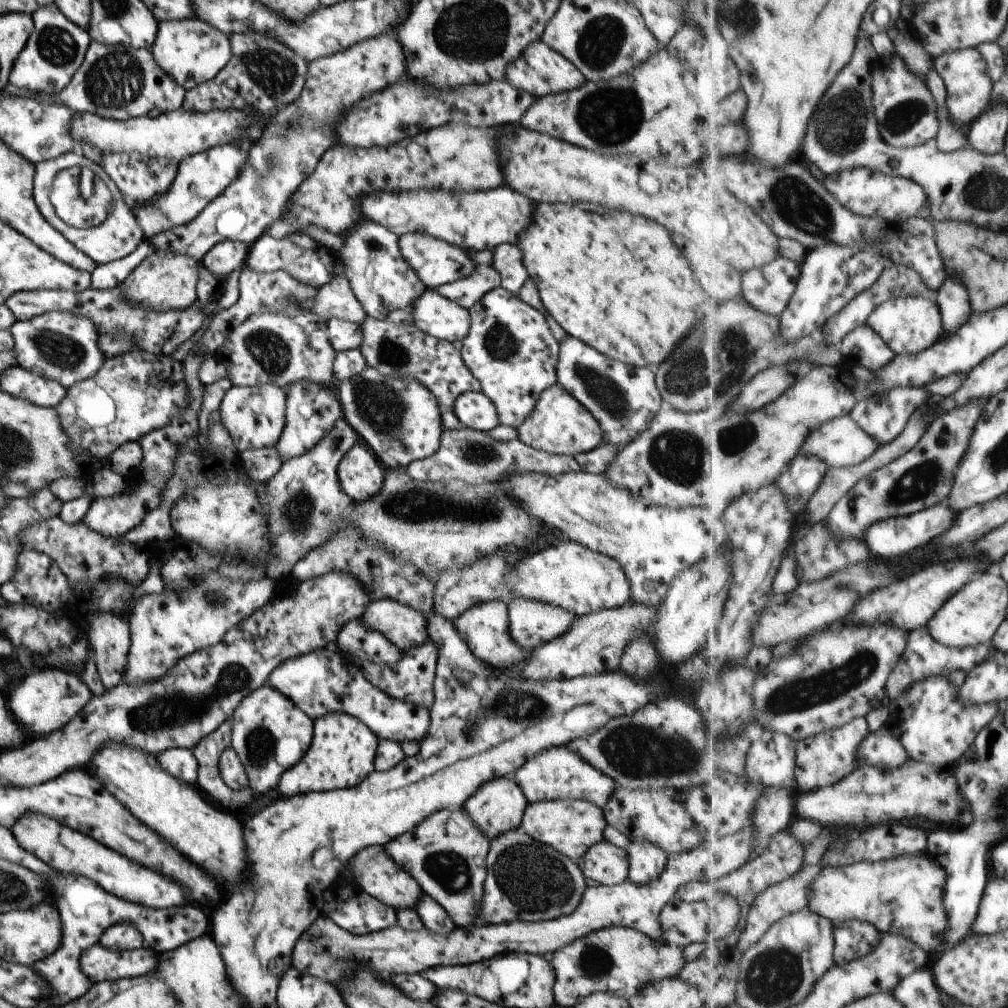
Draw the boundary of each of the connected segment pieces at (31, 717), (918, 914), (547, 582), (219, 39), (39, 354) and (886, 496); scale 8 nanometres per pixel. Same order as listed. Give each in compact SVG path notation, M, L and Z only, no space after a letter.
M46 667L28 673L7 692L6 698L10 696L8 698L10 714L14 714L14 718L22 726L30 728L30 732L40 734L40 736L61 730L69 724L72 718L86 707L93 696L80 675L55 667Z
M930 858L891 859L884 862L863 861L846 867L825 866L817 880L811 886L809 909L832 921L847 922L859 919L874 924L882 933L897 933L910 937L929 954L943 946L944 934L948 929L948 914L945 908L945 890L948 874L944 868Z
M567 539L522 558L510 574L510 592L510 598L538 600L578 617L616 608L631 600L630 582L618 560Z
M201 19L160 21L157 38L150 48L152 57L160 69L171 77L184 91L213 80L232 59L228 36Z
M67 311L46 312L26 321L14 322L9 329L21 368L56 380L64 389L91 378L102 367L104 358L98 349L99 332L87 317Z
M990 399L968 404L940 415L919 444L899 460L866 476L845 498L842 498L827 519L834 537L864 539L870 528L884 520L912 515L945 503L951 497L956 476L971 444L975 427Z

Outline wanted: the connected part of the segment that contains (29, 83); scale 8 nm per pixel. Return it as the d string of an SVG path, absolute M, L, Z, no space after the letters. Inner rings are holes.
M54 2L37 9L32 16L34 31L14 62L9 84L36 94L58 95L71 82L72 76L75 76L93 40L87 31L70 23Z

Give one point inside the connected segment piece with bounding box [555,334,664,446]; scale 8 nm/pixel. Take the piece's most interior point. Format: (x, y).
(624, 400)

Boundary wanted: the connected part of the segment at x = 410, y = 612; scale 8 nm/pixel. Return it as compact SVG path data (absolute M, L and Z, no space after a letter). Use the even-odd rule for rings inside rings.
M392 598L372 601L361 620L368 630L380 632L402 652L426 644L429 638L426 616Z

